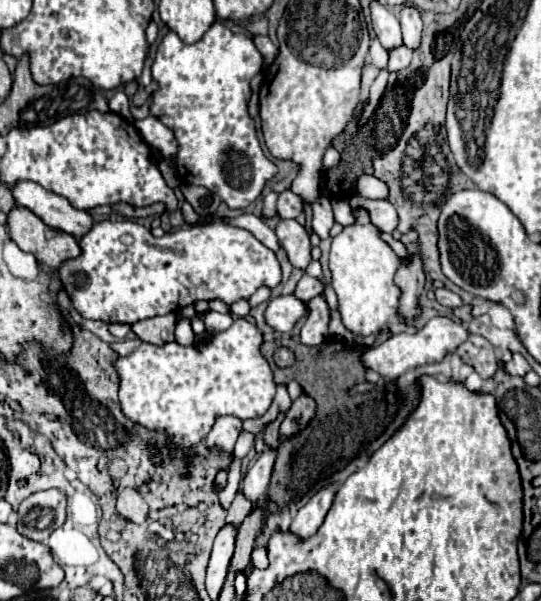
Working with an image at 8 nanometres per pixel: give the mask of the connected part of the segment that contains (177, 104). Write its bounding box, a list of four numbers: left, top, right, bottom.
[150,20,276,208]

